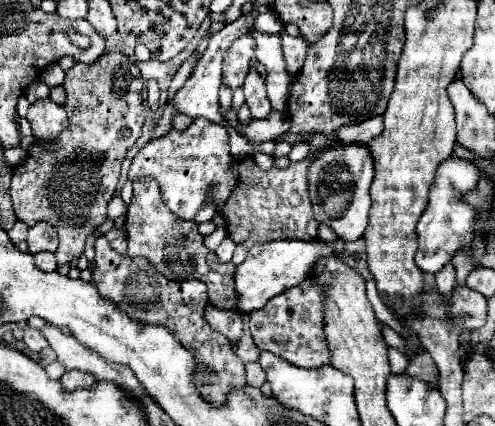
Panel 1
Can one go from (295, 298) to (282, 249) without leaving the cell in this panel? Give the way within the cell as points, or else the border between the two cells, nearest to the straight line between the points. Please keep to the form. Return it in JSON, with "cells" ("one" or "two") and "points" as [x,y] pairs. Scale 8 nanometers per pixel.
{"cells":"two","points":[[248,315],[252,311],[258,311],[259,308],[266,306],[271,298],[278,296],[281,292],[286,292],[302,284],[305,278],[312,275]]}

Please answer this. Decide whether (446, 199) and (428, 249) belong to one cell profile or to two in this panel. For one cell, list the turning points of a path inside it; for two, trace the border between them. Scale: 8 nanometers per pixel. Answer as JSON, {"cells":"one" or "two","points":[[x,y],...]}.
{"cells":"one","points":[[435,224]]}

